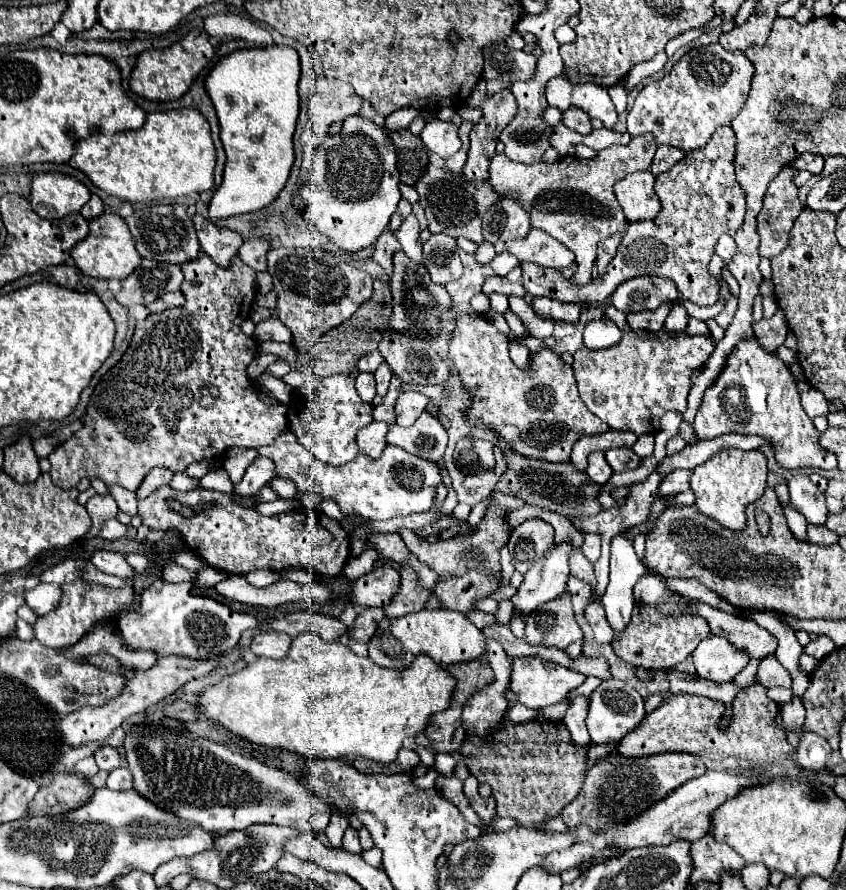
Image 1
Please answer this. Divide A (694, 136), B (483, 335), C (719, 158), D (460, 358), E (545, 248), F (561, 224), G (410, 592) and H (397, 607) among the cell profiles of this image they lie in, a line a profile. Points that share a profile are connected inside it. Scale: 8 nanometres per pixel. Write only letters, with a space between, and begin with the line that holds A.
A
B D
C
E
F
G H

